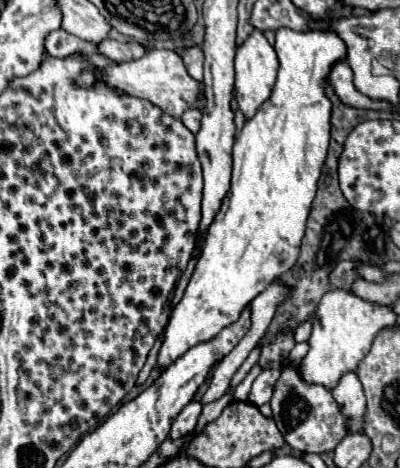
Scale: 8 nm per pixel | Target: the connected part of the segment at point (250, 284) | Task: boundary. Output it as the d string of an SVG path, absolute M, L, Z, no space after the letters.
M278 29L274 49L278 53L280 69L272 89L270 99L256 111L252 119L246 121L242 131L236 135L234 143L234 167L232 185L222 201L222 207L206 233L202 255L196 263L192 279L184 291L182 301L172 309L164 343L158 353L158 367L170 365L182 353L186 353L196 343L210 341L226 325L234 323L240 311L276 281L282 273L292 269L300 257L300 241L304 237L306 219L310 205L316 197L318 179L326 159L330 143L330 117L332 103L326 97L326 83L336 63L346 59L346 45L332 29Z

